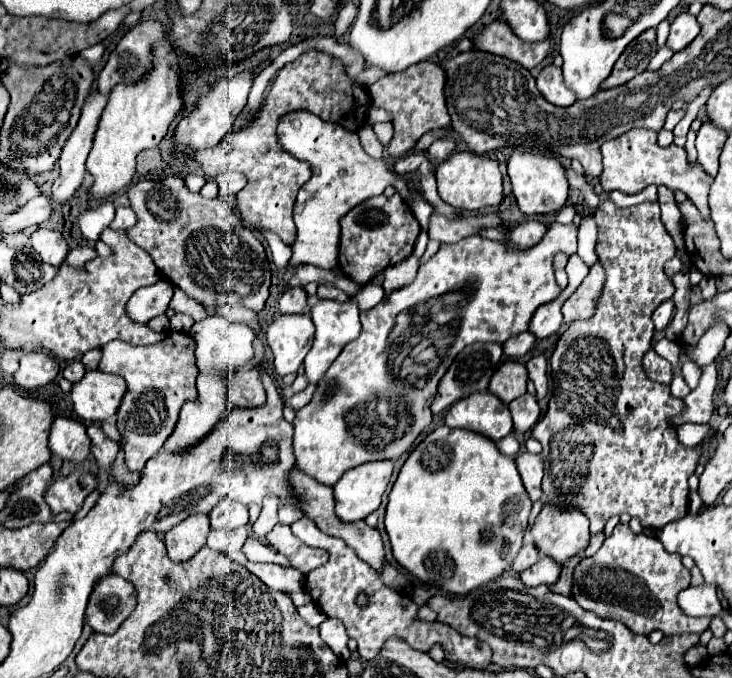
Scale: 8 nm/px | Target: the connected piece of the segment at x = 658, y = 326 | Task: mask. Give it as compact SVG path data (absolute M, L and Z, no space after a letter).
M667 300L663 302L655 312L653 312L653 324L655 324L655 330L665 330L671 322L671 316L673 316L673 300Z

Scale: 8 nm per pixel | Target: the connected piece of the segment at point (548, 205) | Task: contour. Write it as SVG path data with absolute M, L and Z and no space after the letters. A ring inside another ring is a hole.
M513 152L513 156L509 158L509 164L507 164L507 174L511 178L513 194L515 194L517 204L523 214L527 214L527 216L551 214L551 212L559 212L567 204L569 182L567 182L565 168L559 164L559 160L537 156L537 154Z

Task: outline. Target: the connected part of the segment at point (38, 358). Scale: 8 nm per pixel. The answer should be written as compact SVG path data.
M33 350L33 352L25 352L21 356L21 366L13 374L13 378L15 378L17 386L33 390L33 388L53 382L55 376L59 374L59 370L61 368L59 368L59 362L55 356L41 352L41 350Z

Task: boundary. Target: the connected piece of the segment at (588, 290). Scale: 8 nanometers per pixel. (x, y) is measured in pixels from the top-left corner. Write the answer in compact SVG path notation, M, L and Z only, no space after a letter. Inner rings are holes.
M597 262L595 266L591 266L591 270L589 270L587 278L581 282L581 286L563 304L565 324L579 320L579 318L593 316L593 306L595 306L595 300L603 288L603 280L605 280L605 272L603 272L601 264Z

